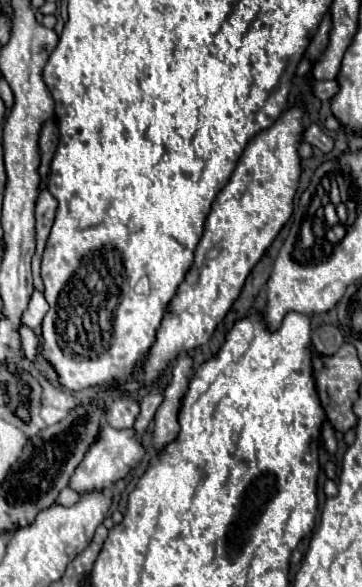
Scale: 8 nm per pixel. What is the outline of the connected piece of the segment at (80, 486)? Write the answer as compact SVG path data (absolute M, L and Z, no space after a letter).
M103 423L99 439L91 445L91 449L85 455L85 459L81 461L81 465L73 473L73 477L69 481L69 487L73 491L77 491L79 495L89 493L89 491L109 489L119 479L123 479L141 459L143 459L143 445L141 445L141 441L135 439L135 431L133 429L121 429L119 431L119 429L113 429L111 425Z

